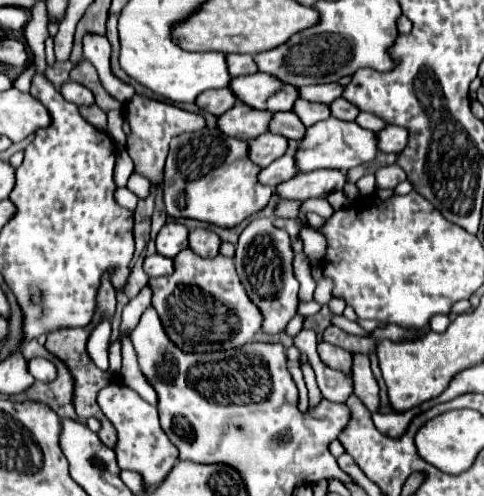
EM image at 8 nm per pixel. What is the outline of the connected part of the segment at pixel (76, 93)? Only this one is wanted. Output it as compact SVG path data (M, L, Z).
M69 80L69 82L63 84L61 94L63 94L69 102L73 102L73 104L77 104L77 106L81 106L81 104L93 104L93 102L95 102L95 100L93 100L93 92L91 92L89 88L73 82L73 80Z

